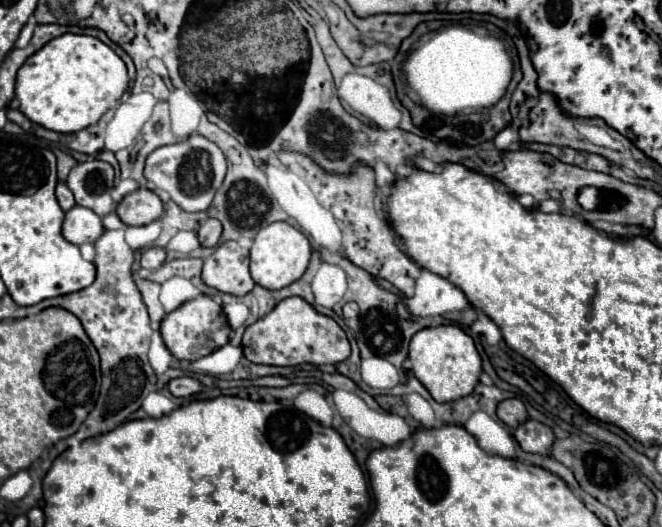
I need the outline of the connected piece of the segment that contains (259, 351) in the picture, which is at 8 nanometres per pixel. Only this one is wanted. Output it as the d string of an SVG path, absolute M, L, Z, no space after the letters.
M292 296L282 300L270 314L250 324L242 338L244 356L254 364L298 366L298 364L338 364L350 356L346 332L330 316L316 312L306 300Z

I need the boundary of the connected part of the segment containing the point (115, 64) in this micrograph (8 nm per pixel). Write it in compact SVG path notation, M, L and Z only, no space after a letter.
M62 34L50 40L42 50L38 50L26 60L26 64L18 70L16 78L16 98L20 100L20 112L28 120L62 134L80 132L86 126L96 124L106 110L118 104L126 88L128 88L128 72L122 58L98 38L82 34Z

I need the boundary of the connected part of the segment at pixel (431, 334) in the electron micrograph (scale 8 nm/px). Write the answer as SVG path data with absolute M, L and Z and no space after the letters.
M454 324L424 328L414 334L408 358L412 362L414 376L426 386L436 402L452 402L472 394L482 372L482 358L474 346L474 340Z

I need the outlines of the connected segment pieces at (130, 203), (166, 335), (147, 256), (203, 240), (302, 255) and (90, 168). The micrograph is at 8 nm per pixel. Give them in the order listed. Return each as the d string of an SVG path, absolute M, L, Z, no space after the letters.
M138 188L118 204L118 216L128 226L144 226L162 216L162 200L148 188Z
M200 294L194 300L188 300L186 304L182 304L182 308L176 308L174 312L166 314L166 318L162 320L160 332L172 356L178 360L188 360L188 362L208 356L210 352L218 350L222 344L230 340L230 326L222 306L206 294Z
M148 248L142 252L142 268L148 268L148 270L156 270L164 264L166 260L166 250L164 248Z
M206 218L200 228L198 228L198 240L202 246L216 246L220 242L220 234L222 234L222 224L214 218Z
M274 222L256 234L254 244L250 248L252 280L268 290L280 290L280 288L296 282L304 274L304 270L310 262L310 252L312 252L310 242L300 230L296 230L288 222Z
M88 160L74 166L66 184L74 192L78 206L86 206L98 216L112 212L114 200L110 198L110 190L114 186L114 168L108 162Z

